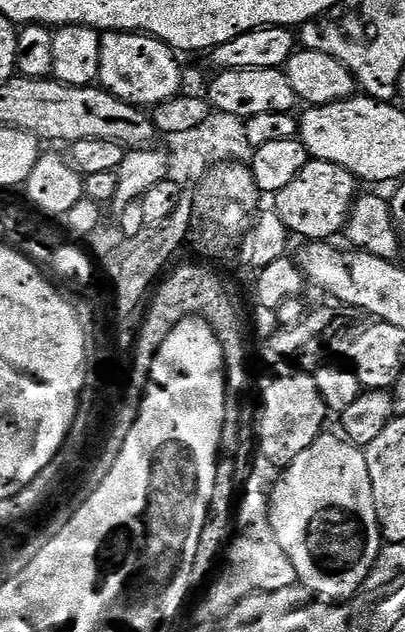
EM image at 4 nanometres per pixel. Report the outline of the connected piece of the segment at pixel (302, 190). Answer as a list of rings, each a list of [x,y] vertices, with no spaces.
[[[309,160],[290,184],[273,195],[273,209],[295,238],[325,242],[334,239],[334,234],[344,233],[351,206],[360,190],[360,183],[345,168],[325,160]]]

